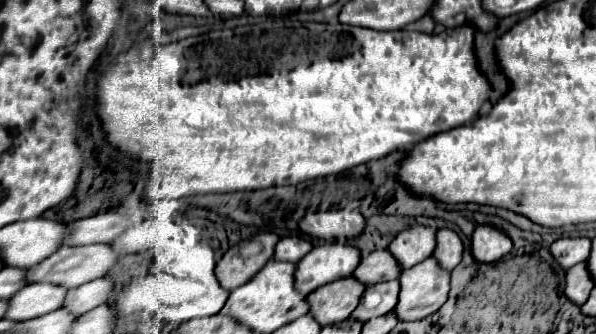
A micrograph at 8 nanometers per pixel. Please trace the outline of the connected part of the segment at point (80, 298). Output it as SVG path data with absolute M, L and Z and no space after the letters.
M98 278L98 280L92 280L88 284L82 284L74 290L70 290L64 300L64 308L68 308L68 312L72 312L74 316L80 316L80 314L90 312L92 308L108 302L112 292L114 292L112 280Z

